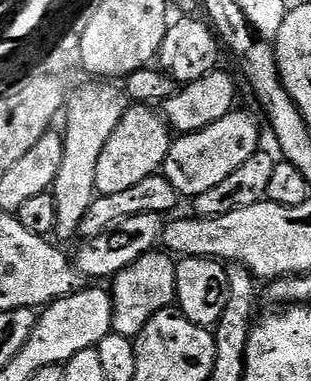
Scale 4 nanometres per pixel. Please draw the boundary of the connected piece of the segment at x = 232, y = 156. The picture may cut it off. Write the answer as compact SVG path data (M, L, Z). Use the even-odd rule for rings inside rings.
M232 110L221 122L213 122L213 126L205 126L205 130L197 130L172 139L171 149L161 169L162 175L179 191L180 197L194 198L205 194L205 190L213 190L213 186L225 182L237 166L249 162L255 152L260 151L259 124L247 112Z

